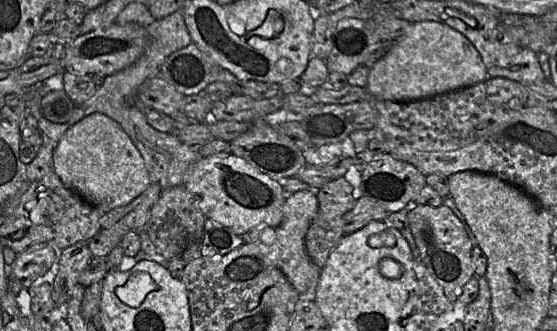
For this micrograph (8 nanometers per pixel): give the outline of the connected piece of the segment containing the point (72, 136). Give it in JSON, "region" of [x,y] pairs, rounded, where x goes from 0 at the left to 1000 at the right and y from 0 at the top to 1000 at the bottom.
{"region":[[[183,341],[153,350],[117,399],[95,462],[95,517],[117,565],[185,647],[228,619],[271,556],[248,450],[217,381]]]}

